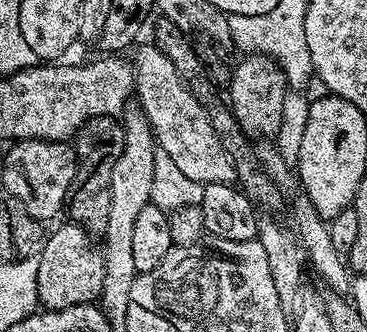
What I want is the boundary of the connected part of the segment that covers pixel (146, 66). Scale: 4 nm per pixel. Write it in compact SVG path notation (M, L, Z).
M154 44L140 45L134 51L135 93L138 109L149 120L151 133L155 136L158 149L168 154L182 174L202 184L209 182L236 181L234 161L221 146L213 125L207 118L203 106L194 98L183 78L178 74L169 57Z

